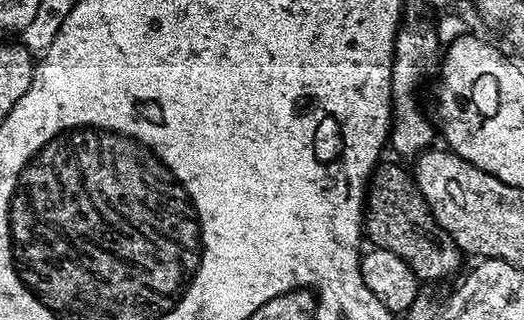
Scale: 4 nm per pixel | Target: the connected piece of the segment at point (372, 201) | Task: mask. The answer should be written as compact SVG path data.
M403 163L377 164L368 182L364 197L364 236L372 248L390 250L398 254L410 270L414 270L417 281L444 280L460 268L462 253L454 238L438 226L426 198L416 185L415 175L403 168Z

